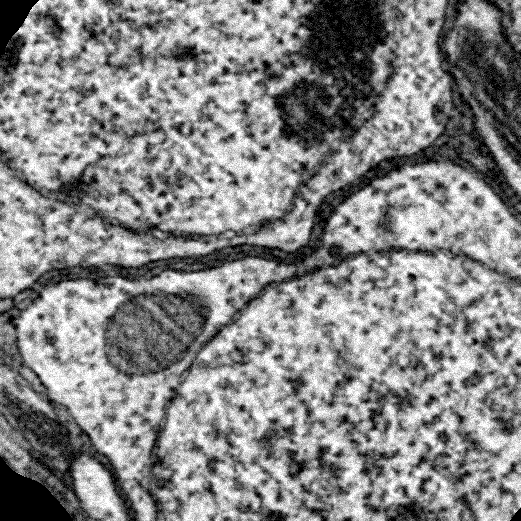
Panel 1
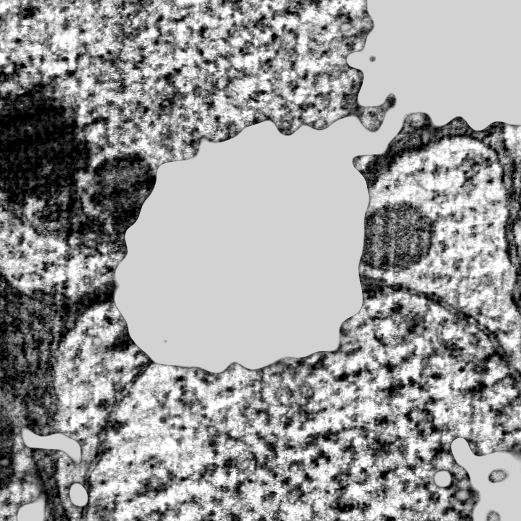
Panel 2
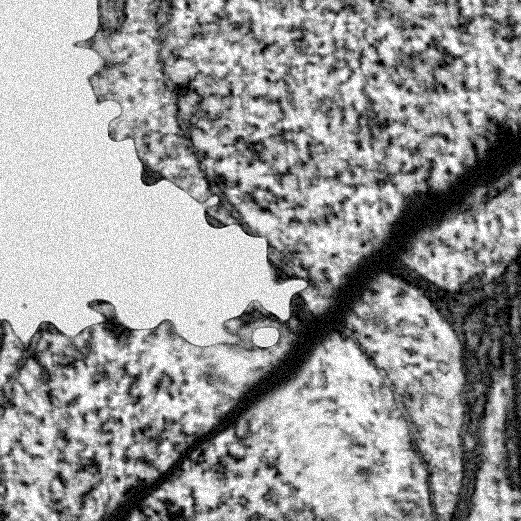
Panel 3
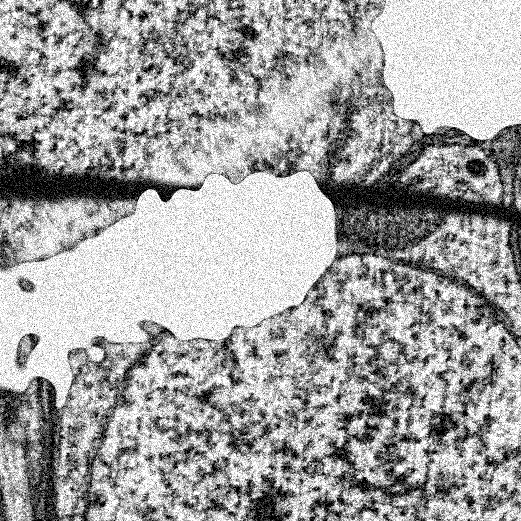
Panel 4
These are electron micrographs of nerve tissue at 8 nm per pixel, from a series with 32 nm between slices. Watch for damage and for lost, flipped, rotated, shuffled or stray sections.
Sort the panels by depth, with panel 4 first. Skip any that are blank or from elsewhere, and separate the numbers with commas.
4, 1, 3, 2

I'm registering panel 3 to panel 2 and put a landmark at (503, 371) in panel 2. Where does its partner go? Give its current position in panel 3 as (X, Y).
(24, 379)

